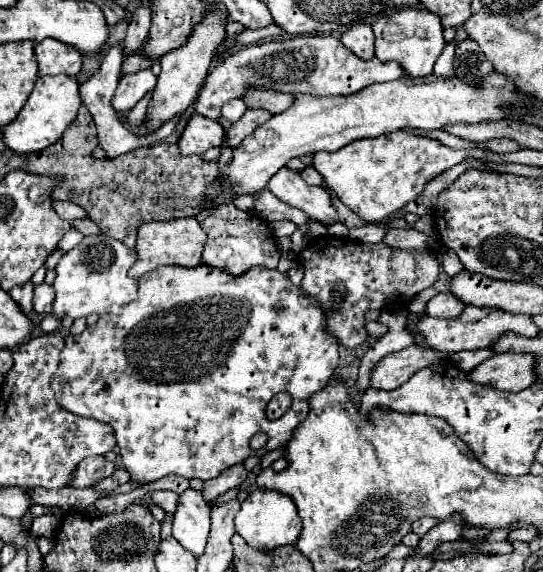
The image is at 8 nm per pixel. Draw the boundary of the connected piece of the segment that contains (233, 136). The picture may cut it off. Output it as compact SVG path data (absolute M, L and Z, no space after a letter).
M247 110L229 130L227 130L227 144L235 148L235 144L241 144L245 136L249 136L257 126L265 124L265 120L271 118L271 112L267 110Z

